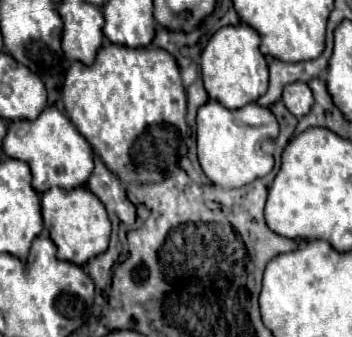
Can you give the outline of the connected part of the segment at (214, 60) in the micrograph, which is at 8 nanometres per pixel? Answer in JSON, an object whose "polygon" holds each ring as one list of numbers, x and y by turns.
{"polygon":[[244,22,238,26,224,26,208,40,208,46,202,52,200,68,204,88,212,100,218,100,230,110,236,110,248,102,256,102,258,96,264,94,268,88,268,66,258,46,260,36]]}

